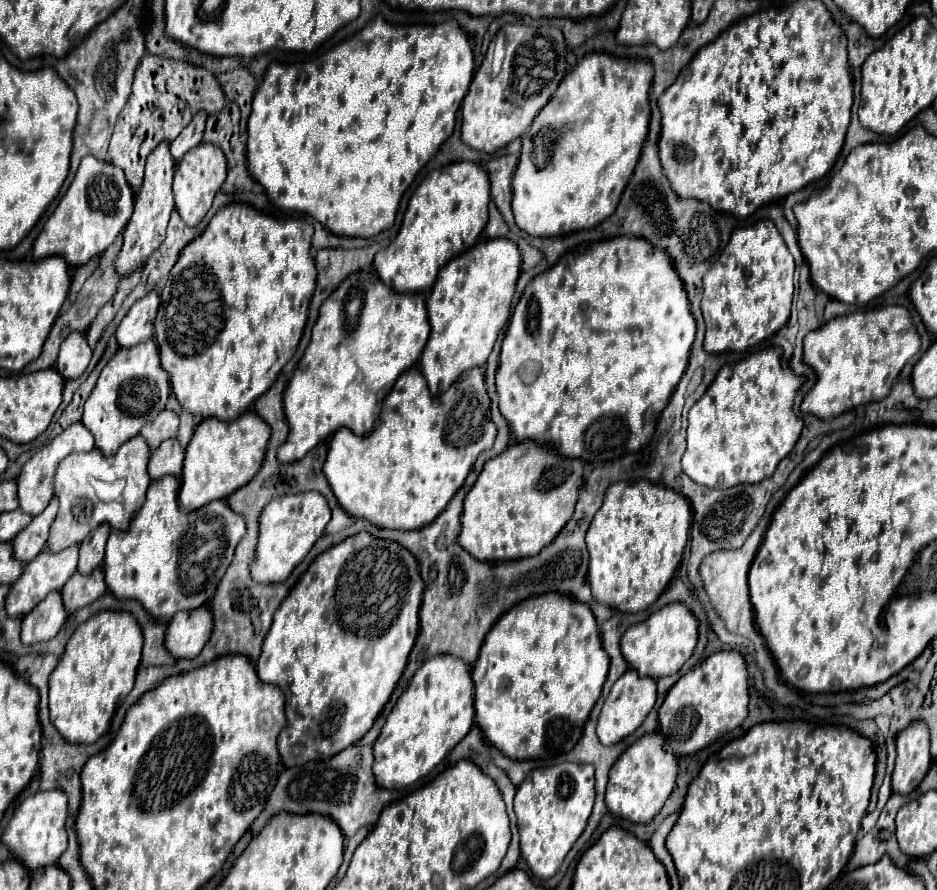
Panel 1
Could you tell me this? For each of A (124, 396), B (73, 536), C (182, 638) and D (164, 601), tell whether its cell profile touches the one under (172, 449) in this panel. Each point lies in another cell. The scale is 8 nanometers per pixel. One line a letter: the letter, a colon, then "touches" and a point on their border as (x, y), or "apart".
A: apart
B: touches (147, 465)
C: apart
D: touches (165, 475)

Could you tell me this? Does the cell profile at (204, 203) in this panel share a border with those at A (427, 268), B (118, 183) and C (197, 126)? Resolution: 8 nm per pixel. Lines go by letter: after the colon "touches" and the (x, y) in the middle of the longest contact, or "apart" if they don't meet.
A: apart
B: apart
C: touches (189, 150)

